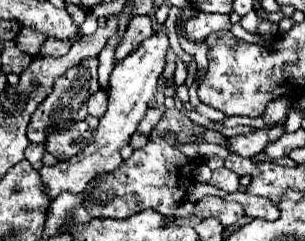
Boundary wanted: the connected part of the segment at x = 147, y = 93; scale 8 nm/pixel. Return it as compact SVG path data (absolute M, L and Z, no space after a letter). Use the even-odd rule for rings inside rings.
M156 31L136 51L132 51L128 57L124 57L114 67L114 71L110 75L110 89L108 89L108 93L110 93L108 111L100 119L100 125L98 125L98 129L94 133L94 141L78 157L72 157L70 161L60 161L56 167L42 167L40 169L40 175L42 175L42 181L44 181L46 189L48 189L50 199L54 199L56 193L62 193L62 191L80 193L80 191L86 189L86 185L96 175L118 169L118 165L122 163L120 149L136 133L138 121L144 117L146 109L150 107L150 103L152 103L152 99L154 99L154 95L158 91L160 77L162 77L164 67L166 67L168 47L170 47L168 33L166 31Z

